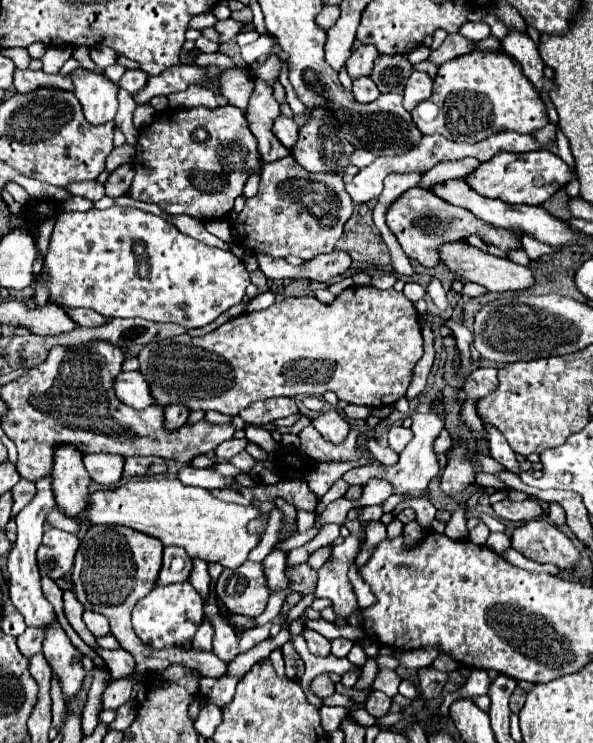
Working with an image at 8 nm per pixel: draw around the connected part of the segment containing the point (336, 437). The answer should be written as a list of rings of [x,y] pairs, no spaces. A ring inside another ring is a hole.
[[[332,409],[326,413],[320,413],[318,419],[312,421],[312,425],[330,443],[342,443],[350,431],[350,425]]]

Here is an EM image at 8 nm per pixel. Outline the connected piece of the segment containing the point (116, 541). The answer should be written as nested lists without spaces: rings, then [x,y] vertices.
[[[90,525],[74,559],[72,567],[72,583],[76,599],[86,605],[86,609],[94,609],[110,619],[112,635],[118,639],[120,647],[126,649],[136,661],[136,675],[150,675],[152,671],[160,671],[172,663],[184,663],[190,669],[200,671],[204,677],[222,677],[228,673],[228,665],[220,661],[214,653],[206,651],[184,651],[178,647],[170,649],[154,649],[140,641],[130,623],[130,613],[134,605],[154,589],[156,575],[160,573],[164,545],[160,539],[150,537],[146,533],[134,531],[124,525]]]

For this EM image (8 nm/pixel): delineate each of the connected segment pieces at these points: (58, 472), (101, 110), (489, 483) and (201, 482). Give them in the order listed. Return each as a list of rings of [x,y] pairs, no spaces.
[[[72,445],[56,447],[54,471],[52,471],[52,493],[56,507],[68,517],[76,519],[88,507],[90,479],[82,463],[80,451]]]
[[[82,67],[72,71],[72,75],[80,75],[80,79],[76,79],[74,95],[84,109],[86,121],[90,125],[104,125],[108,121],[114,121],[114,115],[118,111],[118,85],[112,83],[106,75],[98,75]]]
[[[477,472],[475,481],[481,486],[493,487],[497,490],[509,489],[509,487],[504,484],[498,477],[490,473]]]
[[[184,467],[178,471],[178,479],[182,479],[182,483],[186,483],[186,485],[202,487],[202,489],[226,489],[228,487],[228,477],[224,477],[212,469]]]

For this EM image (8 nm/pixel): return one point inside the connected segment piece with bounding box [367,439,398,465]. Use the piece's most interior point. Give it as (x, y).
(385, 455)

